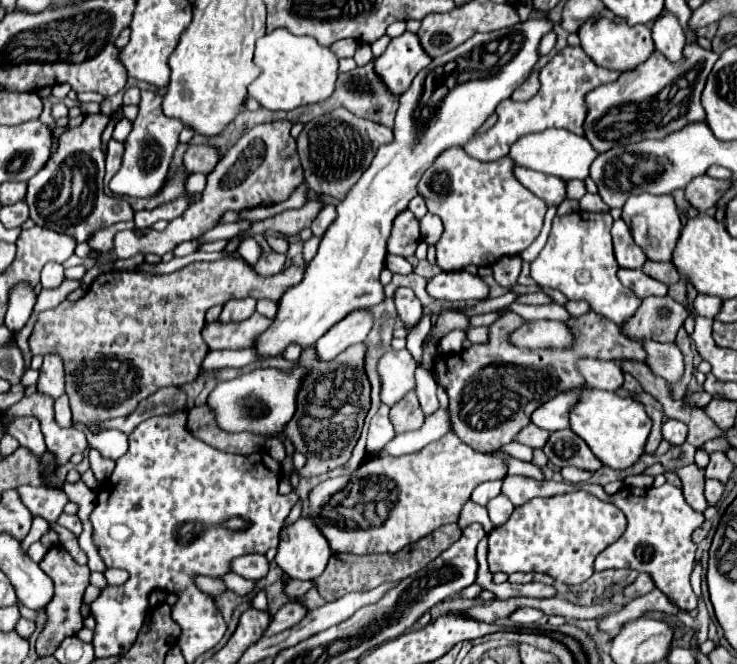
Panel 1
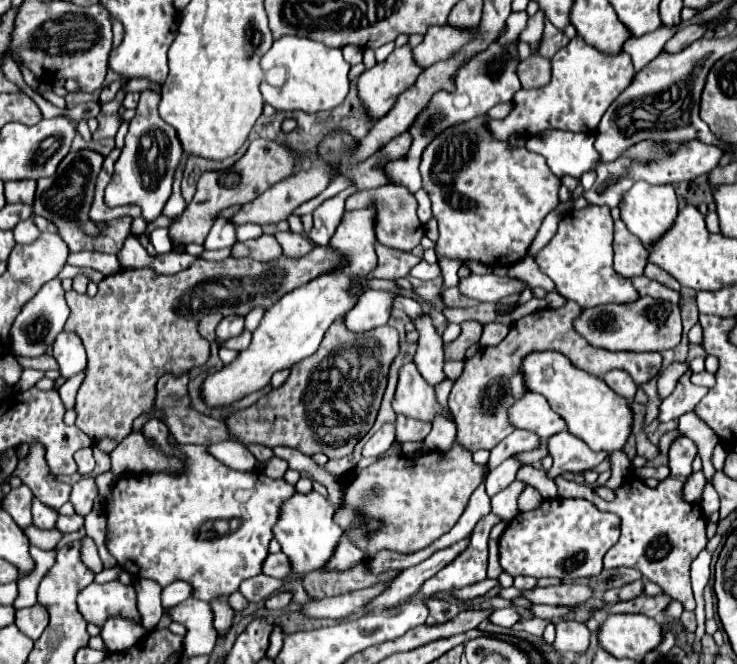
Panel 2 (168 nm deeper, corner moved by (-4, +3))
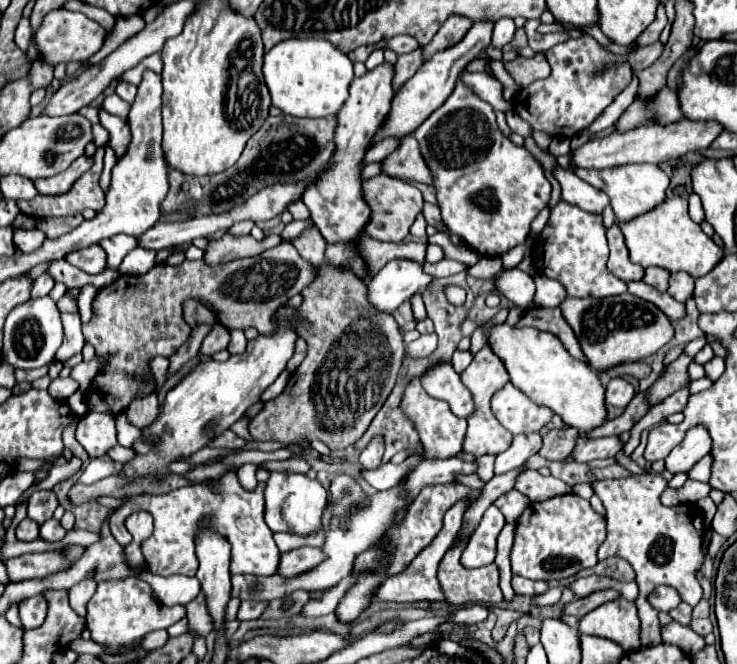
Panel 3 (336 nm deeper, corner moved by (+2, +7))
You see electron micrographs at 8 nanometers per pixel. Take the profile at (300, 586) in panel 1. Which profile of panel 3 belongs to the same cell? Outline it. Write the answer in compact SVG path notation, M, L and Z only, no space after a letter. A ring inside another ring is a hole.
M242 601L240 611L238 611L238 619L240 621L258 619L266 607L268 607L268 601Z

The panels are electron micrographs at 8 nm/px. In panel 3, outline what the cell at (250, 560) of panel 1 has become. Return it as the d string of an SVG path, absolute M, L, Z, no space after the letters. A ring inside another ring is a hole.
M318 547L292 549L286 553L280 553L280 557L282 557L282 561L278 565L278 575L282 575L282 577L294 577L298 573L304 573L324 559L324 555Z

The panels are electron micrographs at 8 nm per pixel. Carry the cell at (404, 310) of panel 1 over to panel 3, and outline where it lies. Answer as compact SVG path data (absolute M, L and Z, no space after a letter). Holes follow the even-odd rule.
M434 363L424 371L424 375L420 375L420 383L430 397L444 399L454 415L468 417L474 411L470 391L462 385L458 373L450 363Z

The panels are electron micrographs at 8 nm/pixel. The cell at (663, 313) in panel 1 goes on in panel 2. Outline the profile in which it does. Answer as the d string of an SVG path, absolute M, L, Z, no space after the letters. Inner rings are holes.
M638 297L632 303L608 303L592 309L582 309L574 321L574 329L592 345L606 351L666 351L674 349L682 337L682 321L678 305L656 301L652 297Z

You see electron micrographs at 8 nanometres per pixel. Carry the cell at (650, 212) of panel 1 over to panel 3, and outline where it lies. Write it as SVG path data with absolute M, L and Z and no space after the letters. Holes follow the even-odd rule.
M622 165L614 169L574 169L576 175L594 187L606 191L610 197L610 207L614 209L614 215L618 221L632 221L634 217L640 217L642 213L648 213L650 209L658 207L666 199L668 189L668 175L658 165Z

